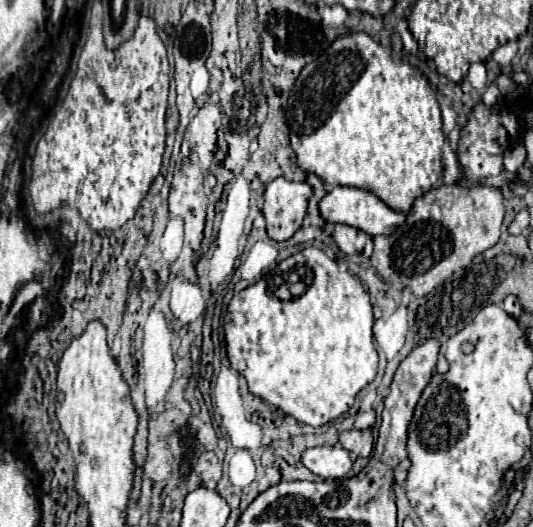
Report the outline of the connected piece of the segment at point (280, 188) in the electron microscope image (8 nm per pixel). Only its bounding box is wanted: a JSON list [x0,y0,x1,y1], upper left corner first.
[261,177,313,241]

